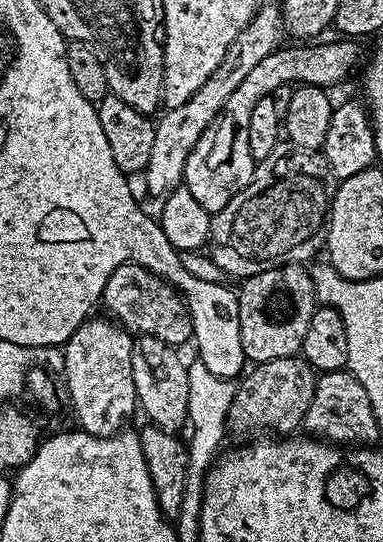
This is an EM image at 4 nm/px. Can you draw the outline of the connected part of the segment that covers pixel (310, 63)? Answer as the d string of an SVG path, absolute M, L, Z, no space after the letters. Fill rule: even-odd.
M324 41L317 43L319 46L315 48L314 54L310 50L305 50L307 48L305 45L290 44L292 46L287 45L264 56L264 60L260 60L260 64L256 64L256 68L252 68L252 72L244 76L242 83L236 87L236 92L228 96L228 104L224 104L218 117L212 124L208 124L200 140L196 140L196 148L192 148L184 164L182 177L184 186L192 194L193 199L211 216L219 214L224 204L228 204L228 200L232 200L232 196L236 196L236 192L240 192L252 180L256 163L252 156L252 148L248 148L248 124L252 117L252 108L256 108L256 103L261 98L277 95L276 92L281 86L305 83L313 66L313 85L323 88L338 86L341 82L348 81L354 73L355 75L359 73L364 62L361 41Z

